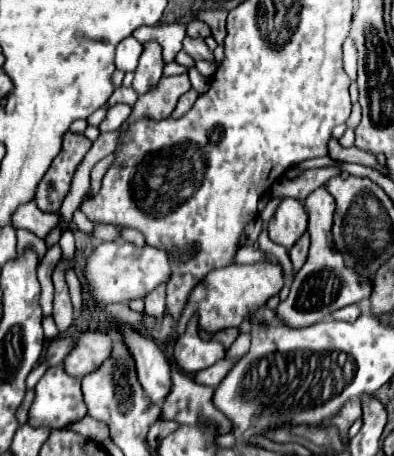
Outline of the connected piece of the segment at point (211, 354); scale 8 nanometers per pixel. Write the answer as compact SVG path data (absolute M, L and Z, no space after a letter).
M194 314L188 320L186 330L178 336L178 340L174 344L174 362L186 374L196 374L226 356L226 348L220 342L202 340L198 336L196 320L198 320L198 316Z

